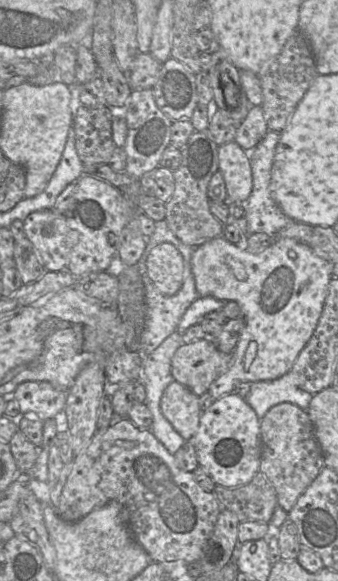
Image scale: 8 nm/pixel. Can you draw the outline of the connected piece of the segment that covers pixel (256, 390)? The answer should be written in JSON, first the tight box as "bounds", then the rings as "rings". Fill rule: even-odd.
{"bounds":[244,370,313,419],"rings":[[[290,370],[274,380],[253,382],[244,399],[253,408],[258,418],[262,419],[271,407],[284,402],[307,410],[312,397],[313,394],[300,389],[294,383],[294,376]]]}

